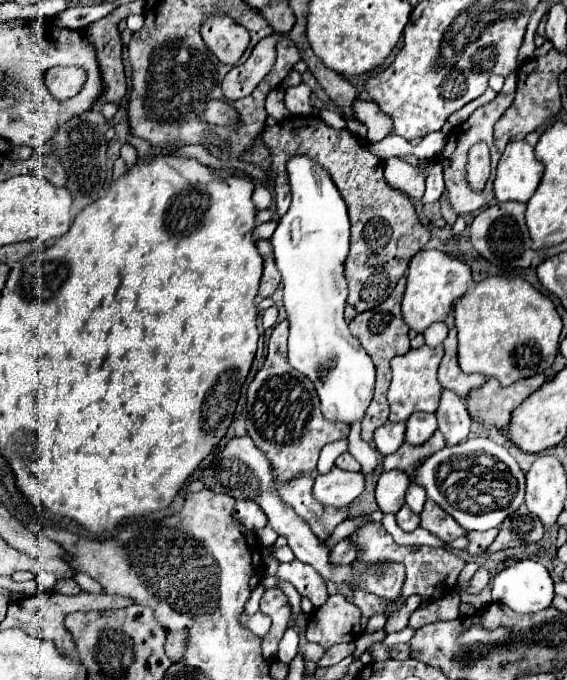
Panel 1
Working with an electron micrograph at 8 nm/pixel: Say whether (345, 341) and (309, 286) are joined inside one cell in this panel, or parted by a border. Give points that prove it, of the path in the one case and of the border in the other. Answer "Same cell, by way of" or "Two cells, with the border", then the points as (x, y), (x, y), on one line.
Same cell, by way of (319, 319)

